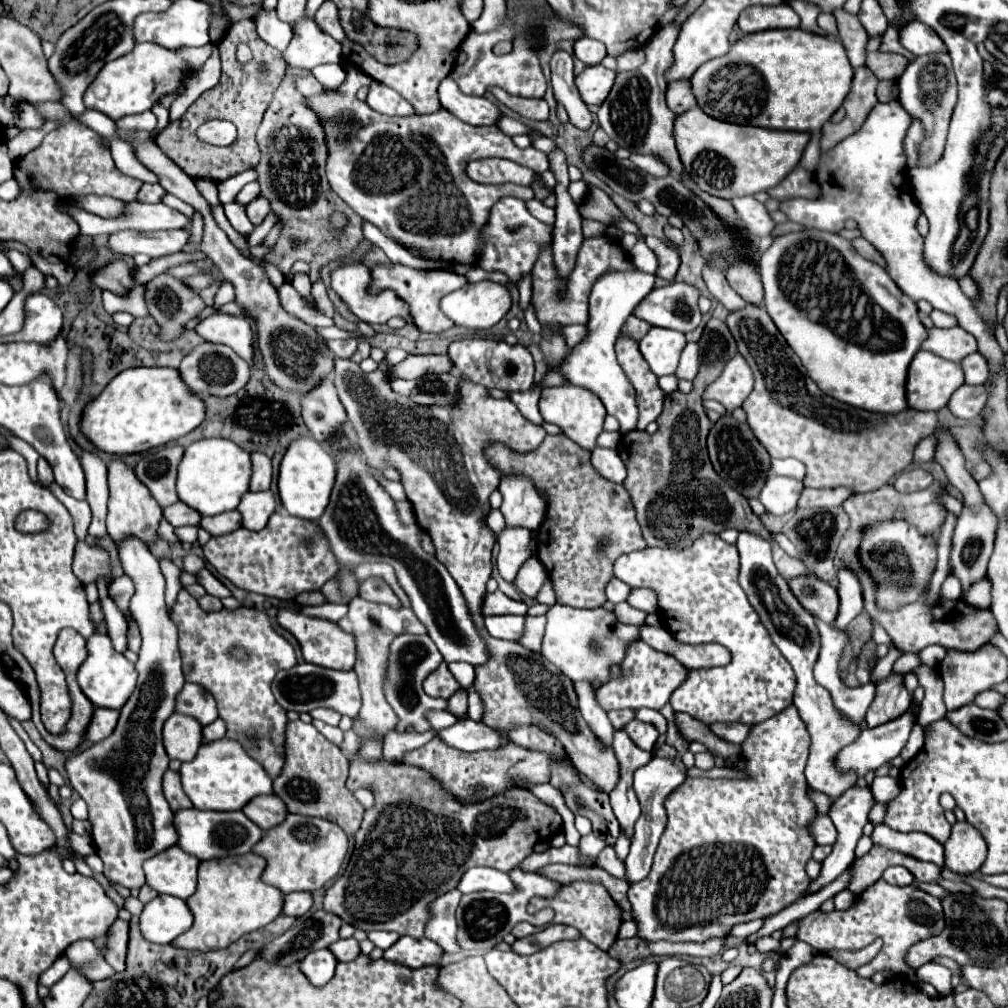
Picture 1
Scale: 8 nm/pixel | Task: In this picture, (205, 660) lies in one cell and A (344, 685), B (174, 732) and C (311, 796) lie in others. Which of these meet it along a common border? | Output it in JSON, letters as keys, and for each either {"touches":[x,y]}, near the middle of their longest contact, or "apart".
{"A":{"touches":[272,690]},"B":"apart","C":{"touches":[285,751]}}

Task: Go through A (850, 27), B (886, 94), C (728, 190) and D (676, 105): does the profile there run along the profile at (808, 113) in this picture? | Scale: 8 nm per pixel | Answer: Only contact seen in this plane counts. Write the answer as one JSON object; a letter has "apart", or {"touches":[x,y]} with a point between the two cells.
{"A":{"touches":[845,52]},"B":"apart","C":{"touches":[749,125]},"D":{"touches":[693,93]}}

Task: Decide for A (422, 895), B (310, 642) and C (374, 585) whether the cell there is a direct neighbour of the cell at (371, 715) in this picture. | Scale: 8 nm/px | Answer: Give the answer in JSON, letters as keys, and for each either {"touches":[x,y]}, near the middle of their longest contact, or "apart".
{"A":{"touches":[367,757]},"B":{"touches":[354,642]},"C":{"touches":[379,603]}}

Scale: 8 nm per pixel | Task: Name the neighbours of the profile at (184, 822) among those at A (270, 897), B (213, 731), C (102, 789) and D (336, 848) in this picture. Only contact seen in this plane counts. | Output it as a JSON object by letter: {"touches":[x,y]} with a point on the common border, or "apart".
{"A":{"touches":[226,856]},"B":"apart","C":{"touches":[174,828]},"D":{"touches":[258,842]}}

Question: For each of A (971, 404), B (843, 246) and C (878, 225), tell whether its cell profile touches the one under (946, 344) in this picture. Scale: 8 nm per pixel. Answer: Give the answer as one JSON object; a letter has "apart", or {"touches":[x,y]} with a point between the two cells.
{"A":"apart","B":{"touches":[924,340]},"C":{"touches":[970,333]}}

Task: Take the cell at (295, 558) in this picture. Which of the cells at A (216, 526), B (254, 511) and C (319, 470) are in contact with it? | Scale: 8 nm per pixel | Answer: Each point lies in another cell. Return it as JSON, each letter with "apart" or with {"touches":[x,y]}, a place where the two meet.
{"A":{"touches":[227,534]},"B":{"touches":[259,529]},"C":{"touches":[302,518]}}

